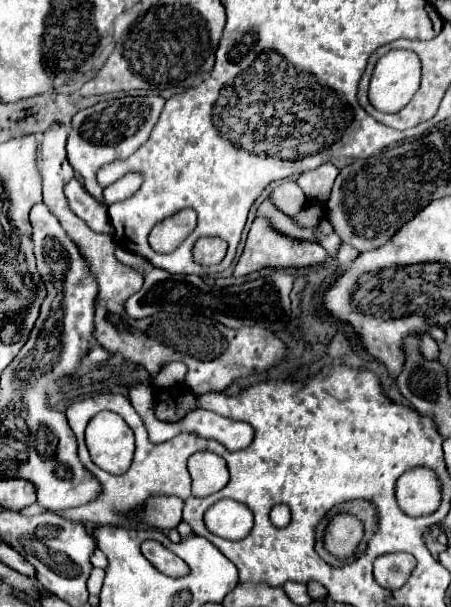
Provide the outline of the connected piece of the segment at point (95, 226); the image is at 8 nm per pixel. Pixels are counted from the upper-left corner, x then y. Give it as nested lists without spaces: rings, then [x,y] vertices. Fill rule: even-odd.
[[[72,179],[66,185],[66,197],[72,211],[86,221],[86,225],[97,233],[111,233],[112,226],[108,219],[108,211],[104,205],[96,203],[96,199],[92,199],[92,195],[88,195],[84,191],[84,187]]]

